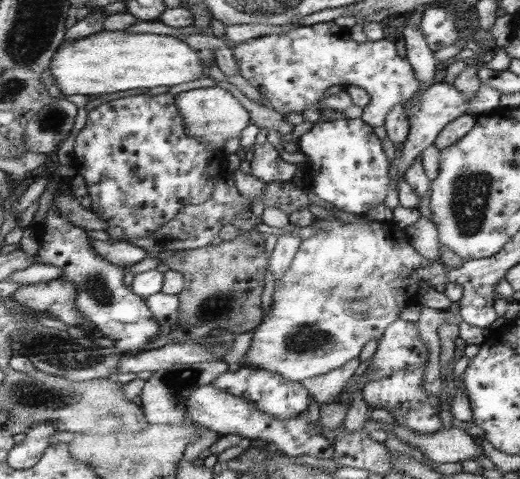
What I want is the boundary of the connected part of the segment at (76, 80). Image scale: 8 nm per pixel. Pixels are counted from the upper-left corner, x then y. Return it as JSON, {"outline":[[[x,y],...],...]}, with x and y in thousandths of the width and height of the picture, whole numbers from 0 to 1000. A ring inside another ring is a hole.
{"outline":[[[198,63],[138,90],[121,90],[92,138],[121,200],[162,196],[173,205],[256,184],[337,180],[387,159],[394,136],[383,106],[340,75]]]}

